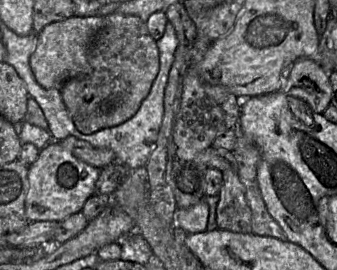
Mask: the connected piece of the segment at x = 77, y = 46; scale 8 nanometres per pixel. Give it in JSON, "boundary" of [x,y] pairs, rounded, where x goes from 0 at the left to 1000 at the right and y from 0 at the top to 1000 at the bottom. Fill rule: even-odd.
{"boundary":[[[211,59],[139,93],[110,133],[110,167],[89,211],[89,248],[116,315],[134,330],[178,326],[202,293],[255,252],[255,204],[270,156],[309,93],[309,63]]]}

